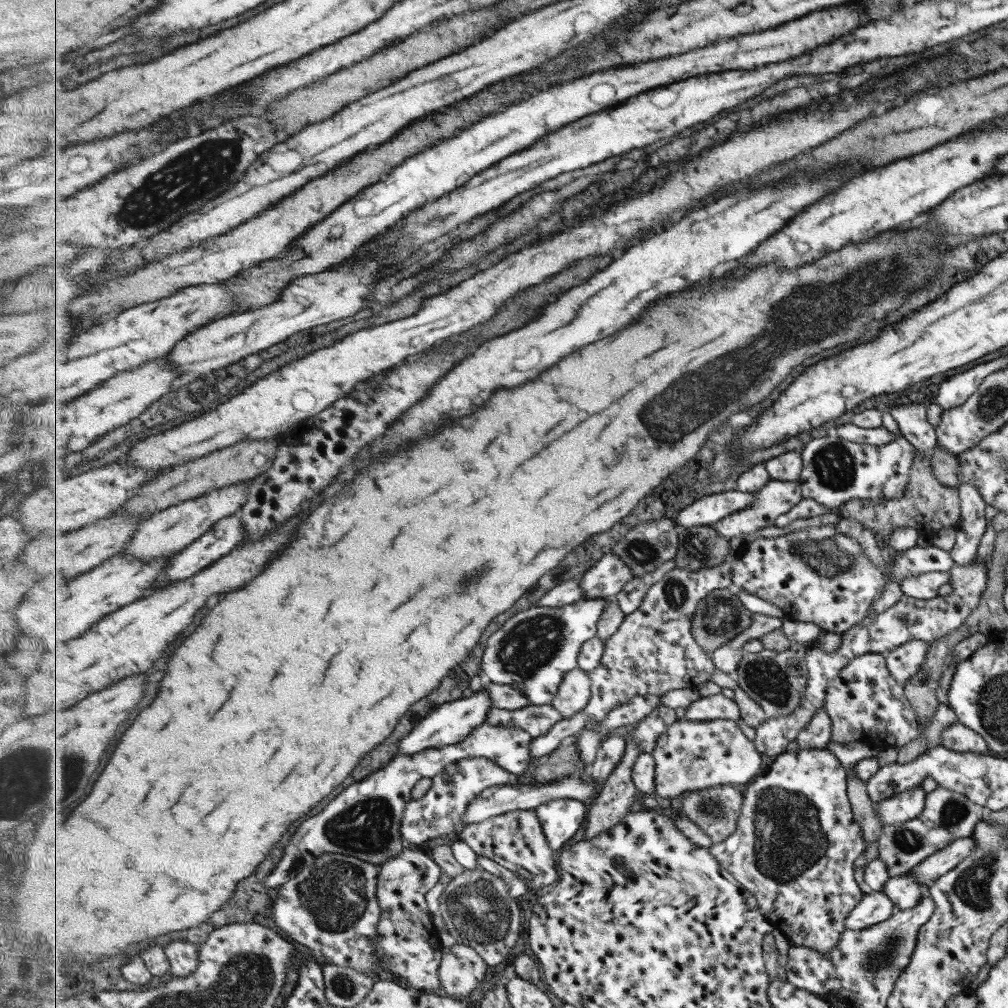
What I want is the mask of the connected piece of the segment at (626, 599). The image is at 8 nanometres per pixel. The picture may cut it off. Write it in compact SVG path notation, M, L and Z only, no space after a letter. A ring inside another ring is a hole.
M671 560L659 566L657 570L653 570L652 573L637 576L629 581L629 583L621 589L621 592L615 596L619 601L619 605L621 605L621 609L625 611L625 614L628 615L639 610L641 604L643 604L643 600L645 600L647 596L648 590L676 567L677 562Z

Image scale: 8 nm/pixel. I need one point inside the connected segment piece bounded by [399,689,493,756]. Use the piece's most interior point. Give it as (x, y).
(451, 723)

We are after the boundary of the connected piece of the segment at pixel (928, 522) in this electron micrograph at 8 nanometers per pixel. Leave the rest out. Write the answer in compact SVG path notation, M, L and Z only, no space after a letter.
M914 449L913 461L902 496L896 500L885 498L879 502L852 500L839 507L840 518L853 518L875 535L892 534L897 528L913 528L919 532L926 528L939 532L941 529L953 528L960 514L958 491L956 488L941 485L931 470L930 455Z

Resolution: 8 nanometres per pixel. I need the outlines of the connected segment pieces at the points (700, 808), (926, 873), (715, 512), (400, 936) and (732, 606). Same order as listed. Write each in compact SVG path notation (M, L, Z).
M717 785L686 793L680 814L701 826L714 843L720 843L736 832L744 802L739 786Z
M973 836L953 840L951 844L935 851L927 858L924 858L919 864L916 864L911 870L913 880L927 888L939 875L949 872L965 855L968 855L975 849Z
M737 490L705 496L674 516L679 528L711 525L727 516L739 513L756 500L756 494Z
M414 847L402 849L400 853L391 857L381 867L380 880L378 882L378 901L381 907L381 920L376 938L377 955L390 962L394 979L405 986L425 994L433 994L441 991L440 965L444 956L444 950L439 945L439 933L431 922L432 911L429 910L427 901L428 892L439 881L444 881L443 869L426 853Z
M734 588L714 590L697 607L692 633L707 651L723 646L753 625L753 612L743 606Z

